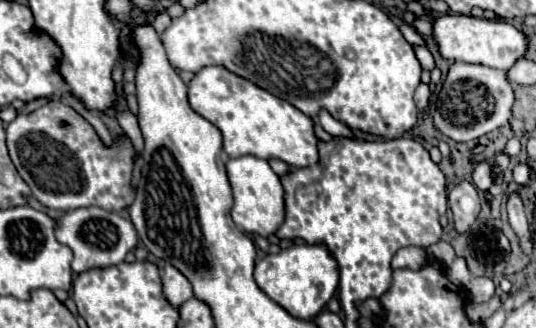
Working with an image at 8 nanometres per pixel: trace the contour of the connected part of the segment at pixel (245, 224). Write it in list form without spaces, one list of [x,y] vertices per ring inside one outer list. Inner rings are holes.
[[[243,155],[237,159],[227,161],[227,175],[233,189],[233,209],[231,217],[239,229],[253,235],[273,235],[277,227],[283,223],[285,209],[283,209],[283,187],[279,177],[273,173],[265,159]]]

